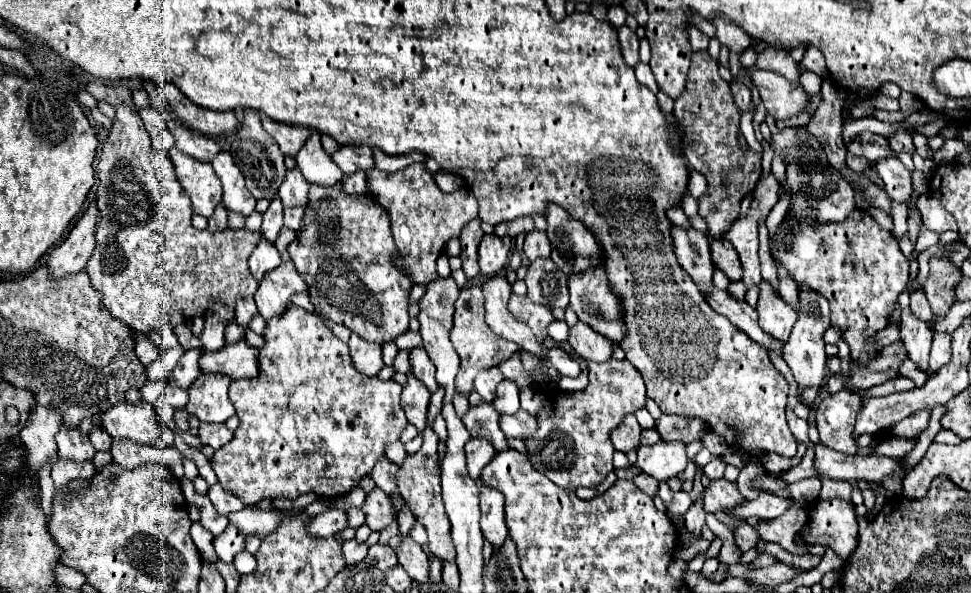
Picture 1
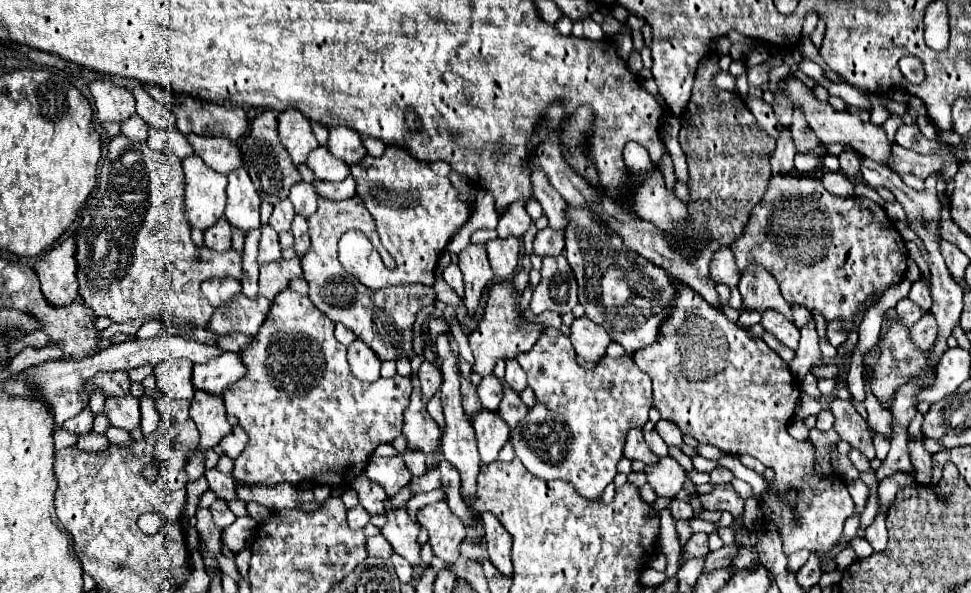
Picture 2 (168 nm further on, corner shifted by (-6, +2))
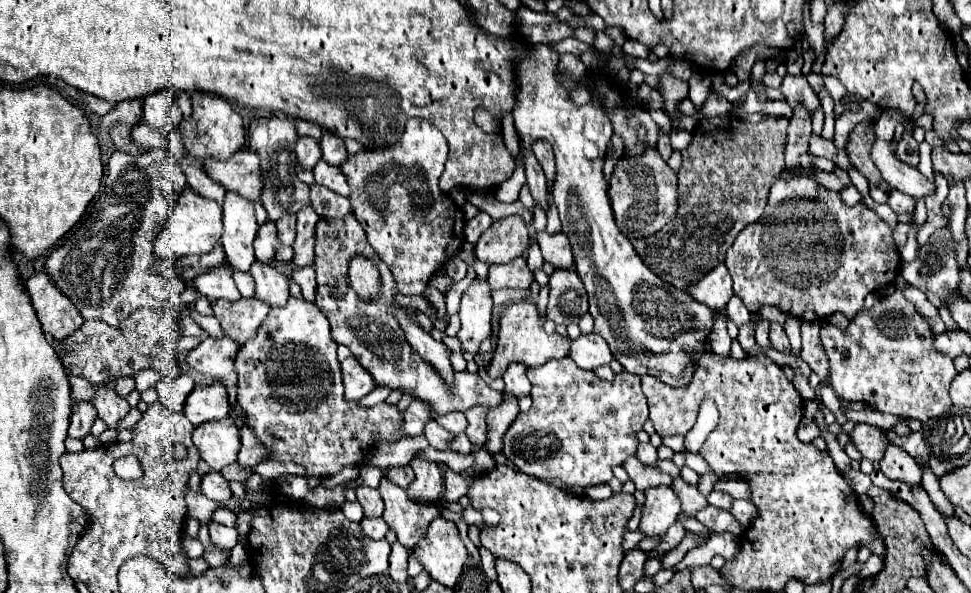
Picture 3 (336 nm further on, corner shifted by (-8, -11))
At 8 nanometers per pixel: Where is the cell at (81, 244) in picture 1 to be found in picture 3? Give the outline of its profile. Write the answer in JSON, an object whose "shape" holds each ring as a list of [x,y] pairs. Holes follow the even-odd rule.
{"shape":[[[39,272],[31,276],[25,288],[29,292],[31,304],[41,322],[41,328],[47,336],[53,336],[59,340],[73,334],[83,324],[79,310],[55,286],[55,282],[47,272]]]}

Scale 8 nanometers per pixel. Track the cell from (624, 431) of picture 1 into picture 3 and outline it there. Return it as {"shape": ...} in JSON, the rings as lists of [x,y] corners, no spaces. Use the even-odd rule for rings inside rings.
{"shape":[[[629,456],[623,462],[623,468],[627,470],[629,478],[635,482],[635,486],[639,490],[647,490],[651,486],[659,486],[659,484],[671,484],[673,478],[665,472],[661,472],[657,466],[645,466],[639,462],[637,456]]]}

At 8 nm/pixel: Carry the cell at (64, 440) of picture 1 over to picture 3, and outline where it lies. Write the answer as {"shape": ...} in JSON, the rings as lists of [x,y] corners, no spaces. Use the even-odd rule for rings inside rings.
{"shape":[[[79,404],[79,408],[75,408],[73,414],[71,414],[69,436],[77,438],[77,440],[83,440],[91,432],[91,426],[93,426],[95,418],[97,418],[97,412],[95,412],[93,404]]]}

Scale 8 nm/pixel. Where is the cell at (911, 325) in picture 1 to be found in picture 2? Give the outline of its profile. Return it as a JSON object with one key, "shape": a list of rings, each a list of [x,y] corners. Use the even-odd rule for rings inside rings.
{"shape":[[[921,275],[921,279],[919,281],[915,281],[913,283],[913,287],[911,287],[911,293],[909,293],[909,299],[911,301],[915,301],[925,313],[929,311],[929,307],[931,307],[931,297],[929,297],[929,289],[927,289],[927,285],[925,285],[925,279],[923,279],[923,275]]]}

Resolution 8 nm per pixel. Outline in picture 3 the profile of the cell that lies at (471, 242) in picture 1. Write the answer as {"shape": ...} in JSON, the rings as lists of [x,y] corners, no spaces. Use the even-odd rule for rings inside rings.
{"shape":[[[475,278],[463,292],[459,316],[461,330],[457,332],[463,350],[479,352],[479,346],[491,334],[491,286],[485,278]]]}

